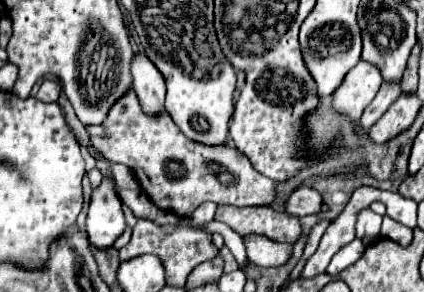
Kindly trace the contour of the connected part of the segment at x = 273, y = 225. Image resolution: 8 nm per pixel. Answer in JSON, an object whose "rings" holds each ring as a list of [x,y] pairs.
{"rings":[[[219,205],[215,219],[227,223],[239,235],[259,233],[281,243],[295,243],[297,237],[301,235],[301,225],[297,217],[273,211],[271,207]]]}

